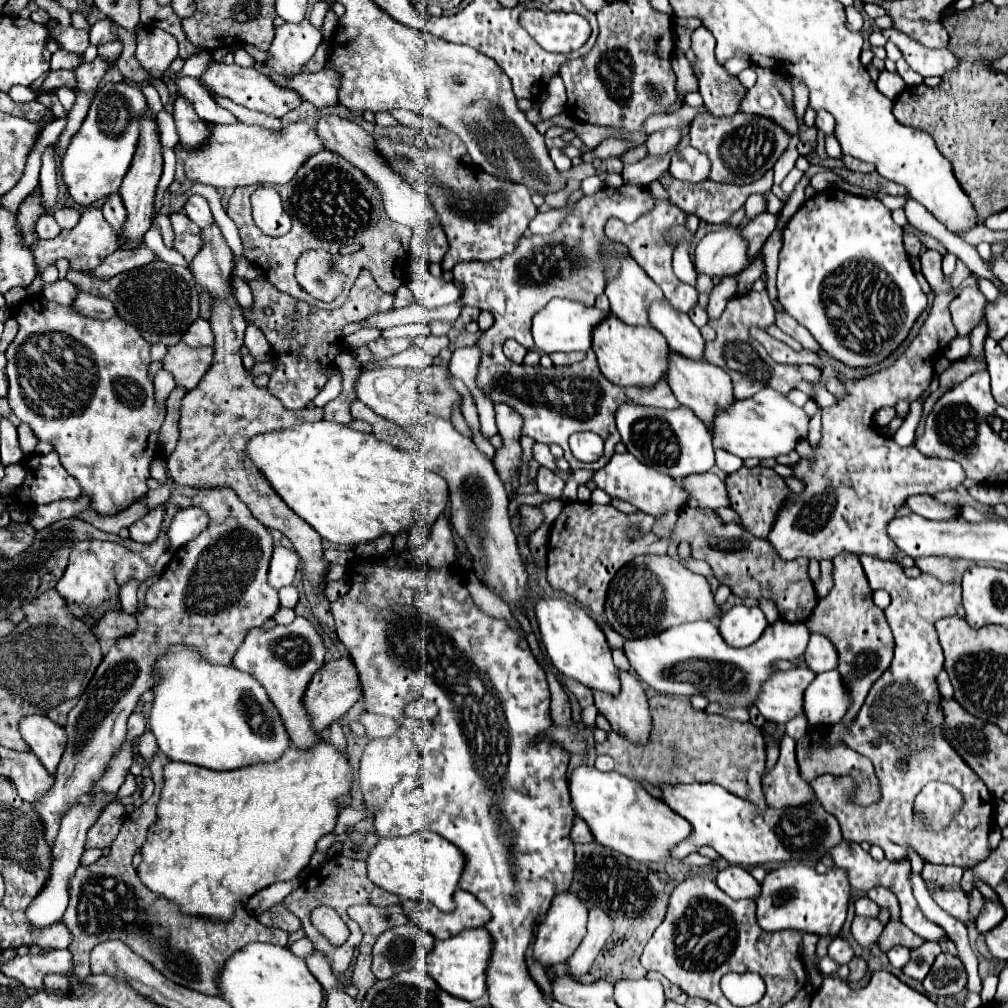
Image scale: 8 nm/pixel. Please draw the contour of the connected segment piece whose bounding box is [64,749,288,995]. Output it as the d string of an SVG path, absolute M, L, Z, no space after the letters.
M158 749L152 757L150 771L152 779L158 781L154 795L144 801L132 815L126 817L116 841L112 843L110 855L100 857L94 865L78 867L74 877L68 881L70 903L64 913L64 923L72 933L72 943L68 951L72 953L74 961L74 979L84 981L90 975L90 951L108 939L124 941L134 953L144 957L148 963L154 965L164 977L176 981L182 987L194 989L204 995L220 995L218 991L218 977L224 967L224 961L232 957L236 951L246 947L248 943L272 943L286 947L288 933L280 933L280 929L268 929L260 925L254 917L246 913L244 907L236 909L236 917L224 925L218 921L208 921L202 917L186 917L182 915L174 903L164 901L160 895L148 891L136 875L132 867L132 857L140 851L148 827L156 821L156 807L160 799L160 789L164 785L162 767L170 759Z

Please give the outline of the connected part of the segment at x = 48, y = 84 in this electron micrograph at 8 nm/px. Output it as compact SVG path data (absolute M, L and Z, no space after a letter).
M50 71L48 77L44 79L44 84L37 91L41 93L56 89L56 87L68 87L68 89L76 91L76 75L74 75L74 71Z

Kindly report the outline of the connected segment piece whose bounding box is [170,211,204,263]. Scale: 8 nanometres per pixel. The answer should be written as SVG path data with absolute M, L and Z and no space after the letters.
M174 213L170 215L172 229L174 229L174 249L184 255L184 259L190 263L198 251L204 247L204 241L200 239L200 229L186 217L186 213Z

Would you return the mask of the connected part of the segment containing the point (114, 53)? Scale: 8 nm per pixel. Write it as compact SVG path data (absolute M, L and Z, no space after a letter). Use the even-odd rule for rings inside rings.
M120 39L98 47L98 55L102 55L102 57L118 57L120 53L122 53L122 41Z

